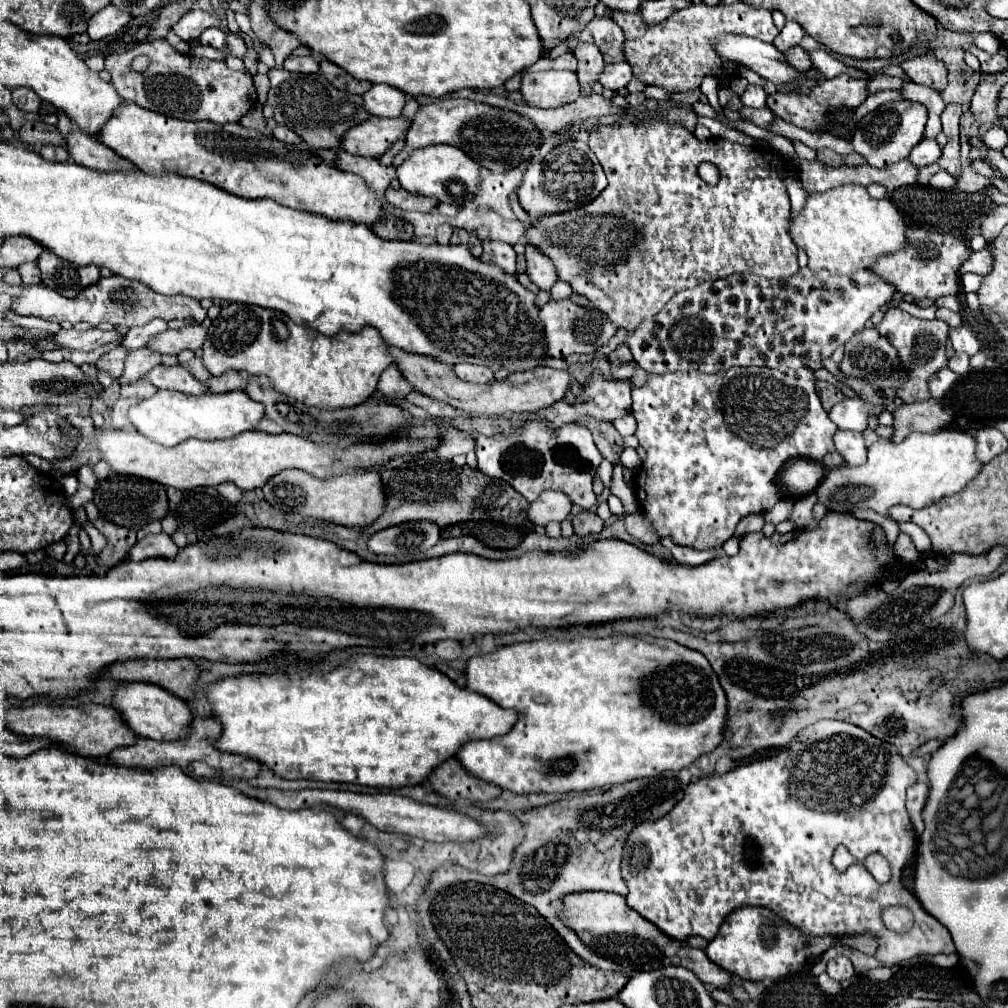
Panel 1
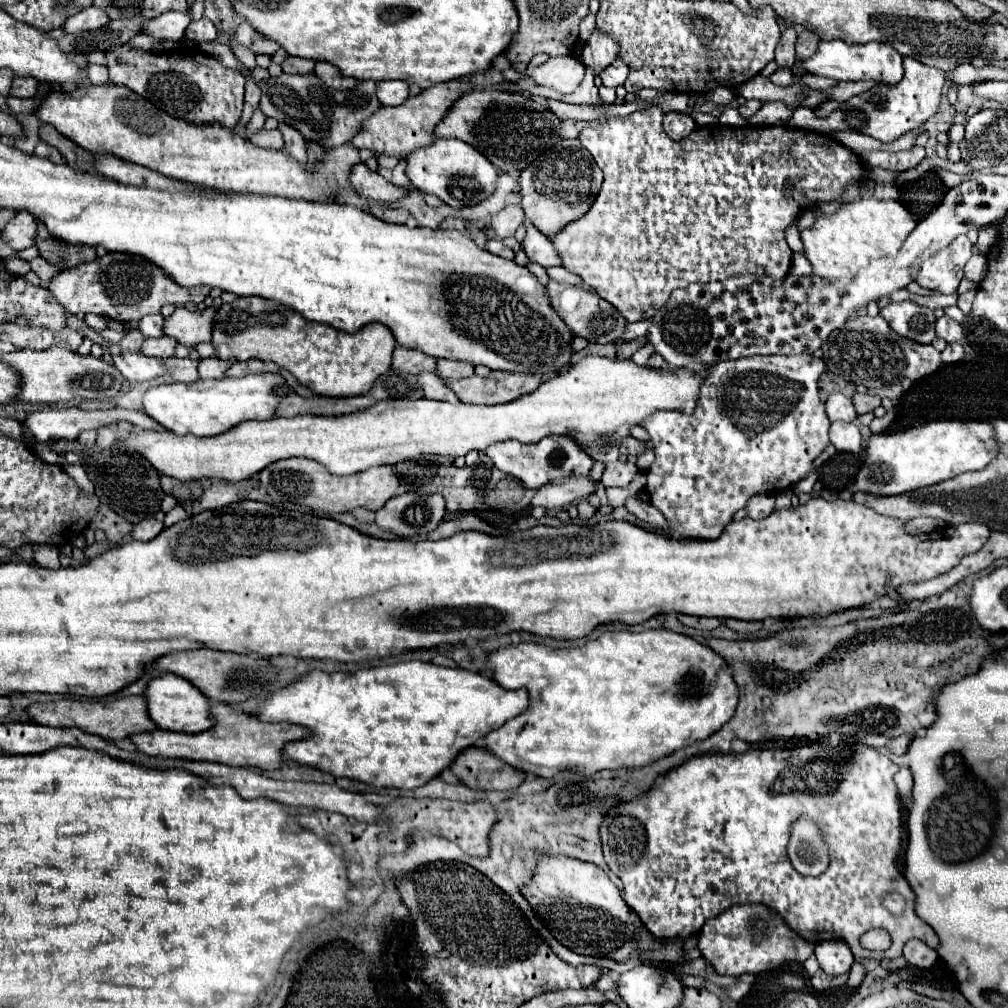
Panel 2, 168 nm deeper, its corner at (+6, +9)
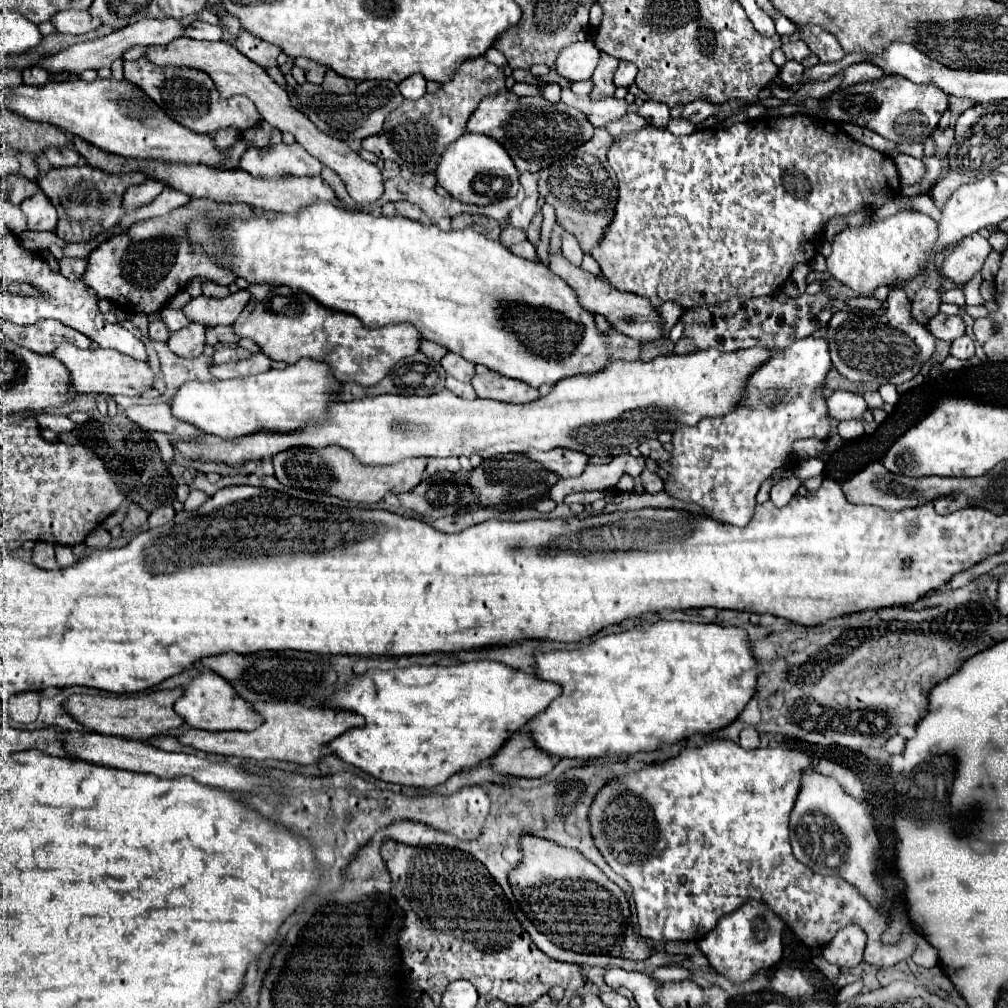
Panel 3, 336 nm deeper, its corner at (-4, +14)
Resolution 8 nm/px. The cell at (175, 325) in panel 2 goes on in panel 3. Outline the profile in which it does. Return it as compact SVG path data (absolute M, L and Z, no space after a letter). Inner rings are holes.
M236 290L226 298L210 298L200 294L192 298L182 310L192 322L198 322L204 326L234 324L234 320L250 300L252 300L252 294L248 290Z

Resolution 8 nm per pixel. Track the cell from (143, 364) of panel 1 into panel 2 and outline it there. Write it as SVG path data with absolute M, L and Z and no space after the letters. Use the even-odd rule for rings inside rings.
M158 337L158 339L144 339L140 351L148 357L158 357L158 359L166 359L174 355L174 347L176 341L172 337Z

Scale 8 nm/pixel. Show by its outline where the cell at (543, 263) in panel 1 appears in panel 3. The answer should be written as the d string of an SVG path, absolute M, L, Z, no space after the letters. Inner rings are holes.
M564 232L562 236L562 254L576 266L582 264L582 258L584 258L584 252L580 250L578 246L578 240L574 240L574 234L570 232Z

